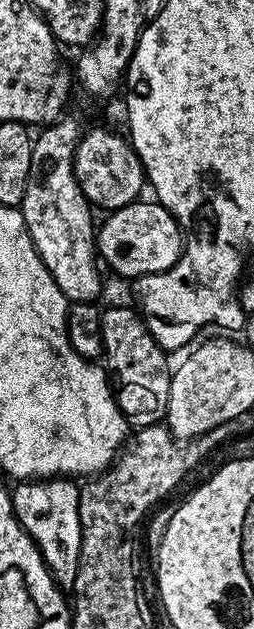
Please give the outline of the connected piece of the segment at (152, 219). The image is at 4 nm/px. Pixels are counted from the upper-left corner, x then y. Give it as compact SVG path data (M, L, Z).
M138 199L130 203L127 207L119 207L108 214L105 222L100 222L99 228L95 233L97 251L102 262L105 261L121 277L146 277L152 273L165 273L169 270L183 252L183 234L180 225L163 208L160 201L156 199Z

